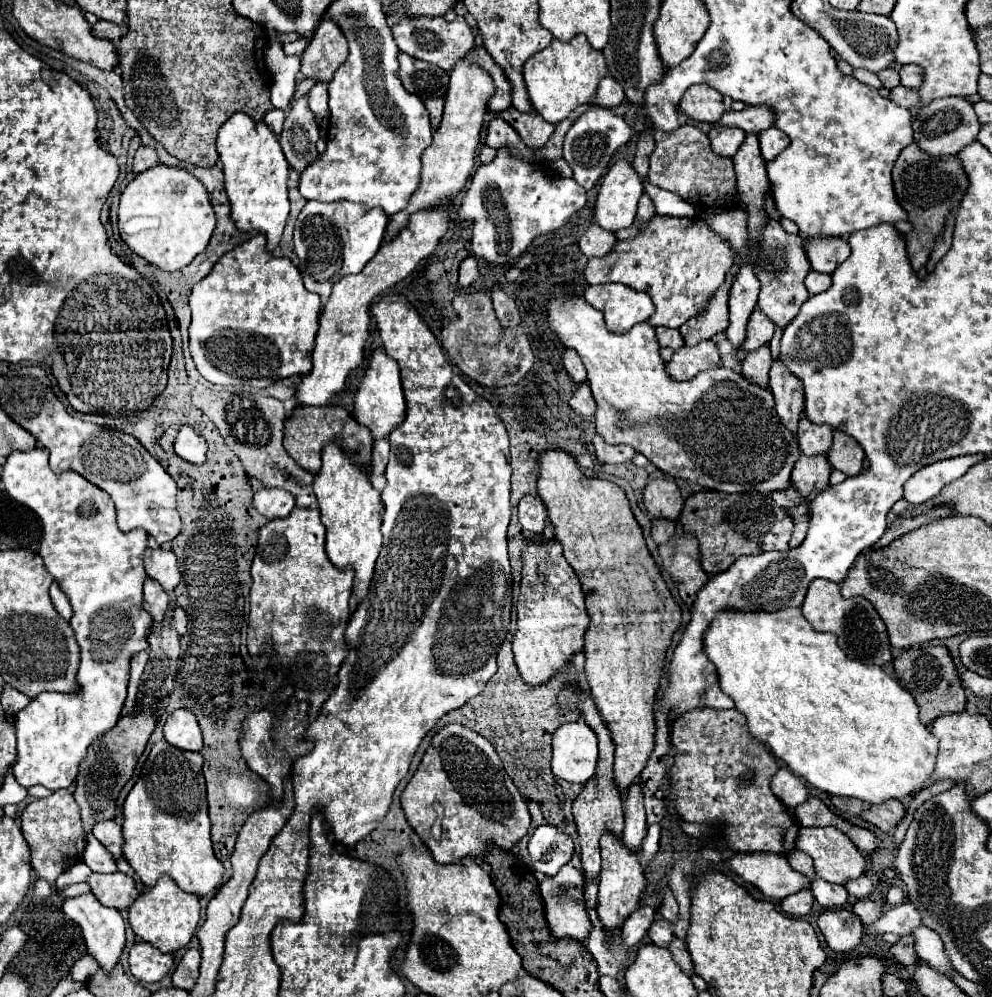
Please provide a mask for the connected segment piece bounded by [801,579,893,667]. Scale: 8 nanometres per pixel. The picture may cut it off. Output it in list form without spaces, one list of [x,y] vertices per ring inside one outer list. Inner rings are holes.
[[[815,579],[809,585],[801,611],[815,631],[827,631],[827,633],[837,635],[837,643],[845,651],[847,657],[857,659],[865,665],[879,665],[879,667],[883,667],[885,663],[889,663],[893,659],[887,627],[885,627],[883,619],[877,615],[875,607],[863,597],[845,599],[841,595],[841,589],[837,583],[831,583],[825,579]]]

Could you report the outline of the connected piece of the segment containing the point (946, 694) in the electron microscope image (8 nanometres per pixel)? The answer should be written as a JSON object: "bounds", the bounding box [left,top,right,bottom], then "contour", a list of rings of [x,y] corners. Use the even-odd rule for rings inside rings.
{"bounds":[895,647,965,727],"contour":[[[911,647],[903,649],[895,661],[897,679],[907,687],[907,691],[915,697],[915,703],[921,709],[921,721],[929,727],[939,715],[945,713],[959,713],[965,711],[965,691],[961,687],[957,667],[951,659],[947,647]]]}

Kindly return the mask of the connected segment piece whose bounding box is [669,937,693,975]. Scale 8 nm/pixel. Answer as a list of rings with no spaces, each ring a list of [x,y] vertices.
[[[673,937],[673,941],[669,943],[669,951],[671,951],[671,955],[673,955],[673,961],[675,961],[687,975],[693,973],[693,961],[691,961],[691,955],[689,955],[685,943],[683,943],[679,937]]]

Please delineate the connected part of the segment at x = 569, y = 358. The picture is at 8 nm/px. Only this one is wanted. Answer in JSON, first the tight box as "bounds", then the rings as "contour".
{"bounds":[563,349,587,383],"contour":[[[565,349],[563,363],[565,363],[565,369],[567,369],[567,373],[569,373],[569,377],[571,377],[573,383],[585,383],[585,381],[587,381],[587,379],[585,379],[585,377],[587,377],[585,365],[581,363],[581,359],[579,359],[577,353]]]}

